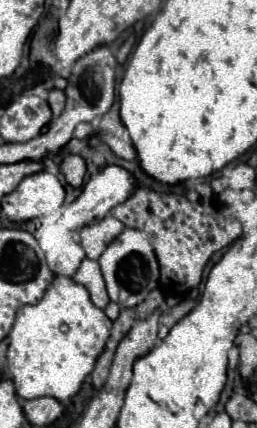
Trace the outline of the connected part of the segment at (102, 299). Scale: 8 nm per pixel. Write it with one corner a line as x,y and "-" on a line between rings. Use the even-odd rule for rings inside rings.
84,259
80,269
74,273
72,277
78,285
84,285
90,293
90,301
98,307
98,309
106,309
106,305
110,303
108,293
106,293
106,285
104,285
104,277
100,271
98,261
92,259

